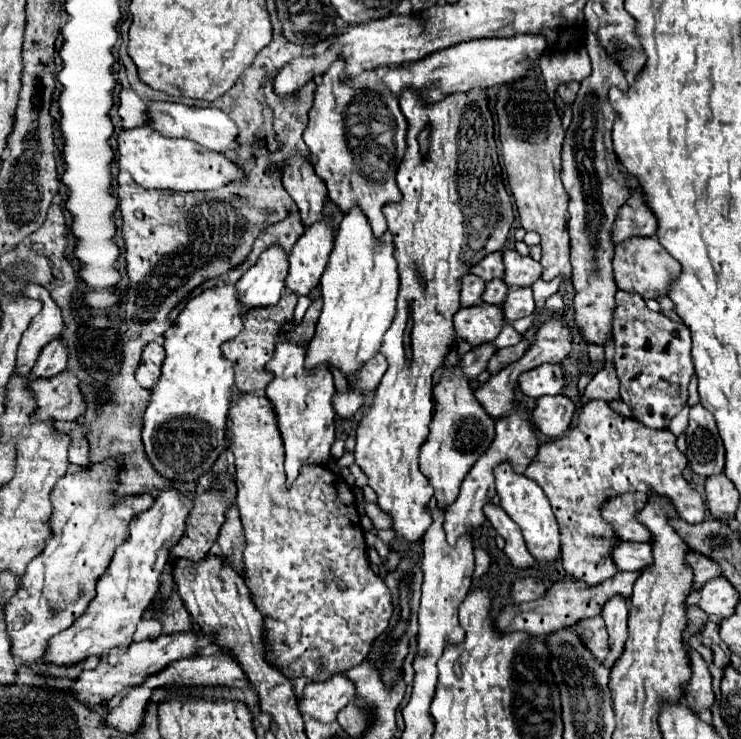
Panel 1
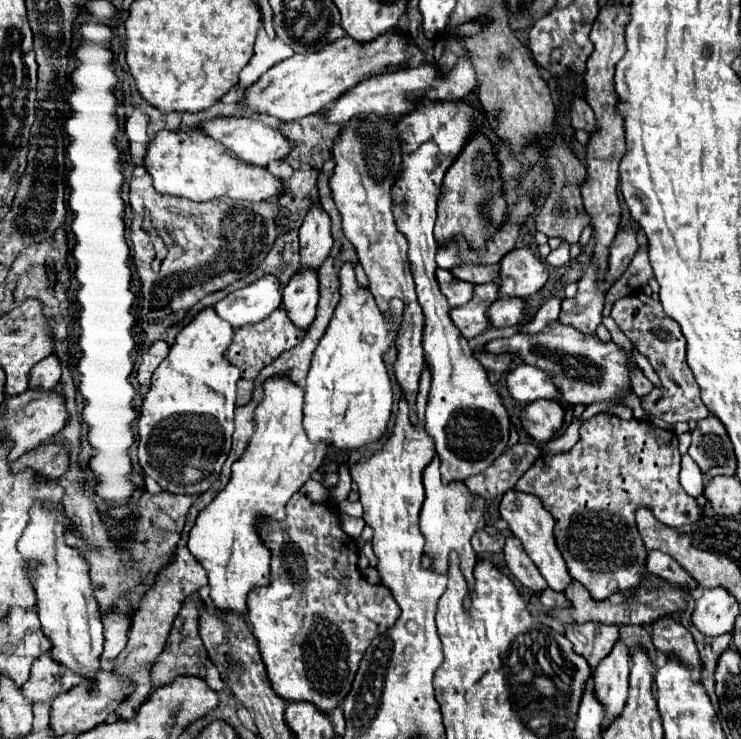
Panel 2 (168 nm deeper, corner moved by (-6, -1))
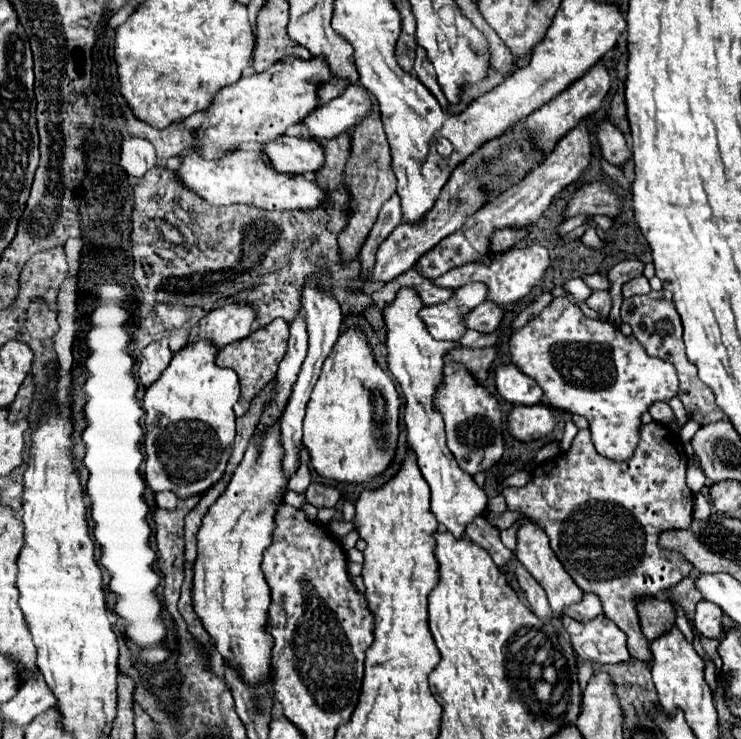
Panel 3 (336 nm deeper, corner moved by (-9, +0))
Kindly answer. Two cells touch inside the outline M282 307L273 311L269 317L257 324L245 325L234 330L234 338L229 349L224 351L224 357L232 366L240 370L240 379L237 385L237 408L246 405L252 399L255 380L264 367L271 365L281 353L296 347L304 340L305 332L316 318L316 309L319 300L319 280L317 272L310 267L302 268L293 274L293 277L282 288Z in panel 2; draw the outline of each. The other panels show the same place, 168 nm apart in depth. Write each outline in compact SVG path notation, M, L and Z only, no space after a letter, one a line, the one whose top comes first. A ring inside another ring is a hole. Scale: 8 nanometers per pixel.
M310 267L302 268L282 288L282 307L296 327L308 332L316 318L319 300L319 280L317 272Z
M281 307L273 311L269 317L257 324L245 325L241 329L234 330L234 338L229 349L224 351L224 357L232 366L240 370L240 379L237 385L237 408L246 405L252 399L255 380L264 367L271 365L281 353L296 347L304 340L305 330L292 324L287 311Z

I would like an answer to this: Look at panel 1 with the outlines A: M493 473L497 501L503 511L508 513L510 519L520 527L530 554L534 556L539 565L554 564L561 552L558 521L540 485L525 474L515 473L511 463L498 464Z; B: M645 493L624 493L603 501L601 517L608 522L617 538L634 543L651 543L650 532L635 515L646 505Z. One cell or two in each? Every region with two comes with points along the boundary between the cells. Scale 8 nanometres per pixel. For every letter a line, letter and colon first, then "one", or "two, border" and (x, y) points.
A: one
B: one

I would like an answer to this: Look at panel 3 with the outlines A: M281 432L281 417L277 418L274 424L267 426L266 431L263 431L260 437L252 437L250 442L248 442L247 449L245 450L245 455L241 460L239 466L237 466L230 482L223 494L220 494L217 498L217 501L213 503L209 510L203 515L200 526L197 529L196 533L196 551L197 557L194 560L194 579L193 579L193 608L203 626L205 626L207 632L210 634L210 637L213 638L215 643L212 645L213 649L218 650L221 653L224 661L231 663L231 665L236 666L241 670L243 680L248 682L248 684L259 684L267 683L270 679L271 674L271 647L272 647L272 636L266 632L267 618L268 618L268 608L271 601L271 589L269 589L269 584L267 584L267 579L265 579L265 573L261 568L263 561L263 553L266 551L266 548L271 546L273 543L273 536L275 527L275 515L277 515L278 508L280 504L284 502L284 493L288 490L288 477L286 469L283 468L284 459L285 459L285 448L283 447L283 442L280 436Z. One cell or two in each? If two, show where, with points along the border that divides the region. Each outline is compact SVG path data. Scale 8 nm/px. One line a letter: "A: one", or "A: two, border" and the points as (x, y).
A: one

